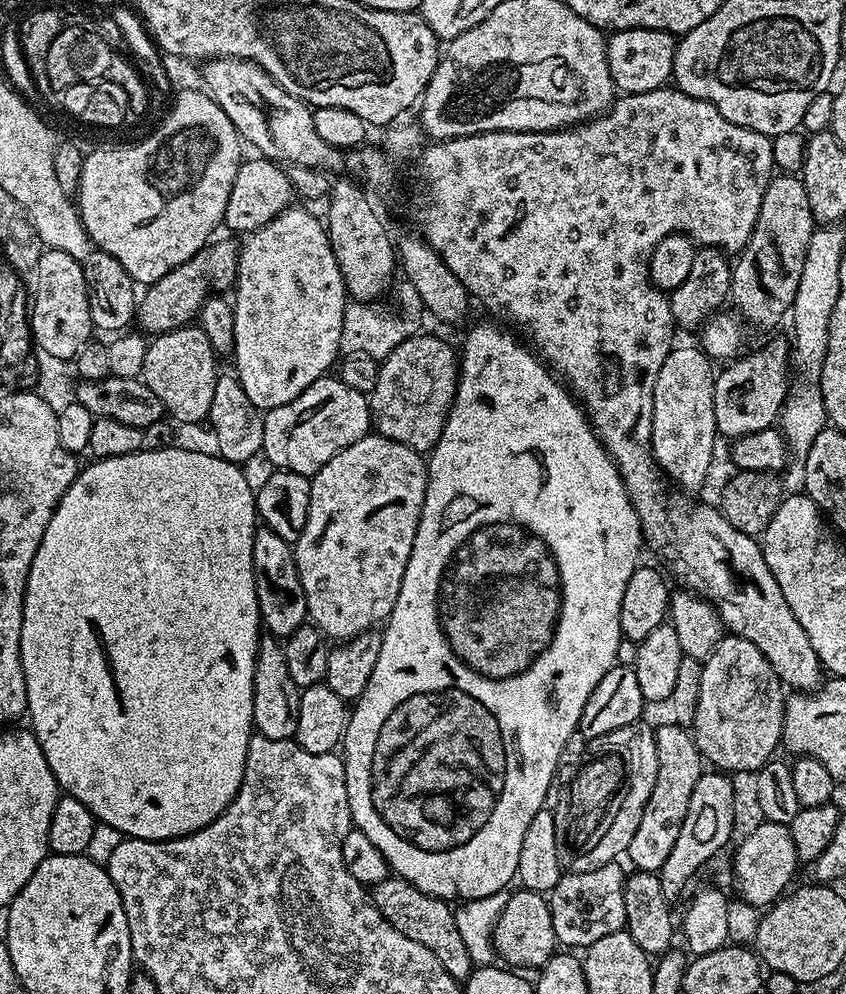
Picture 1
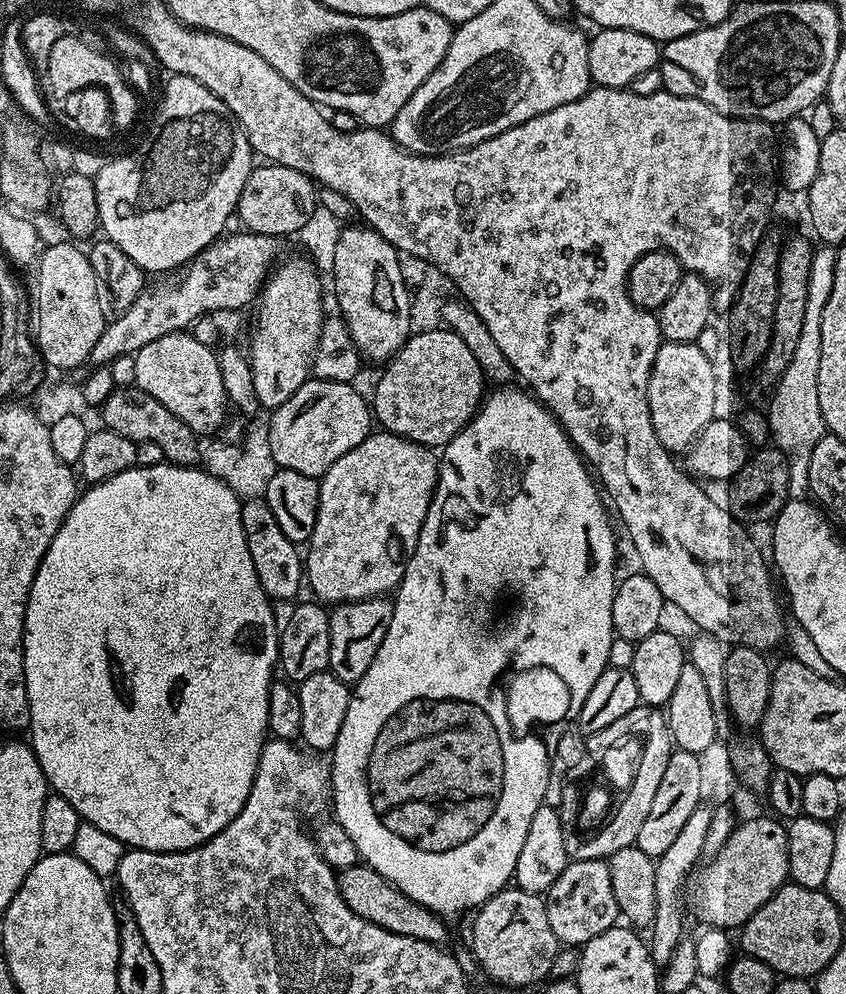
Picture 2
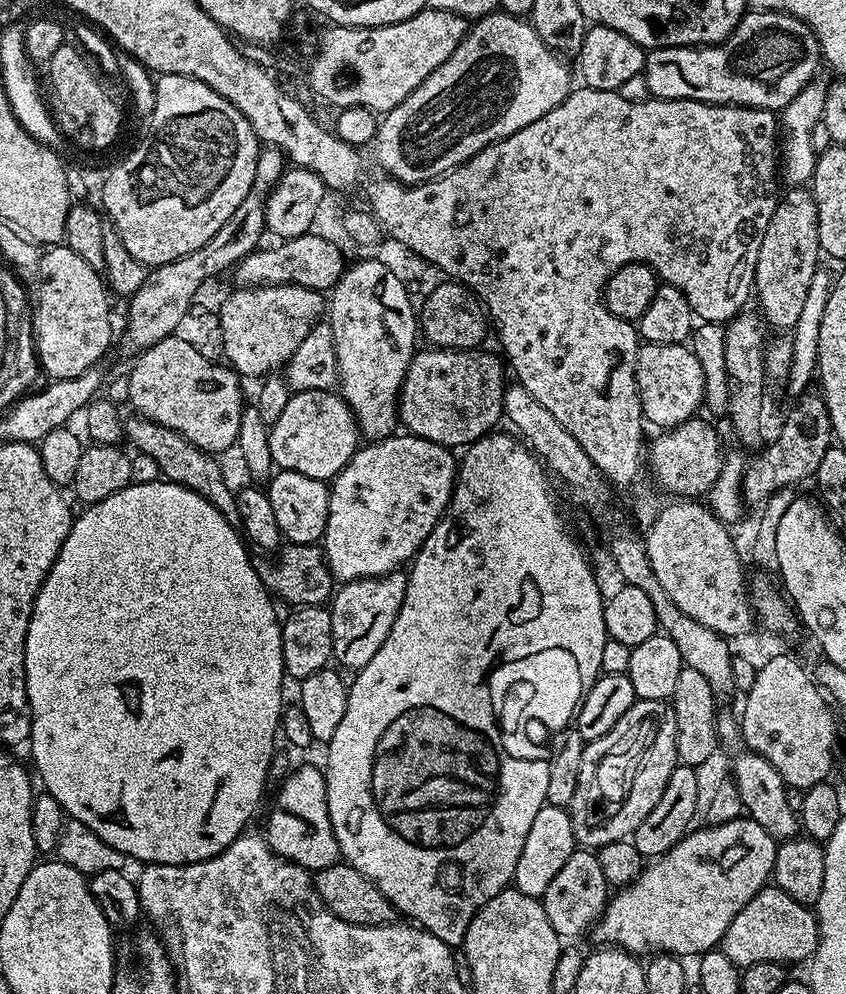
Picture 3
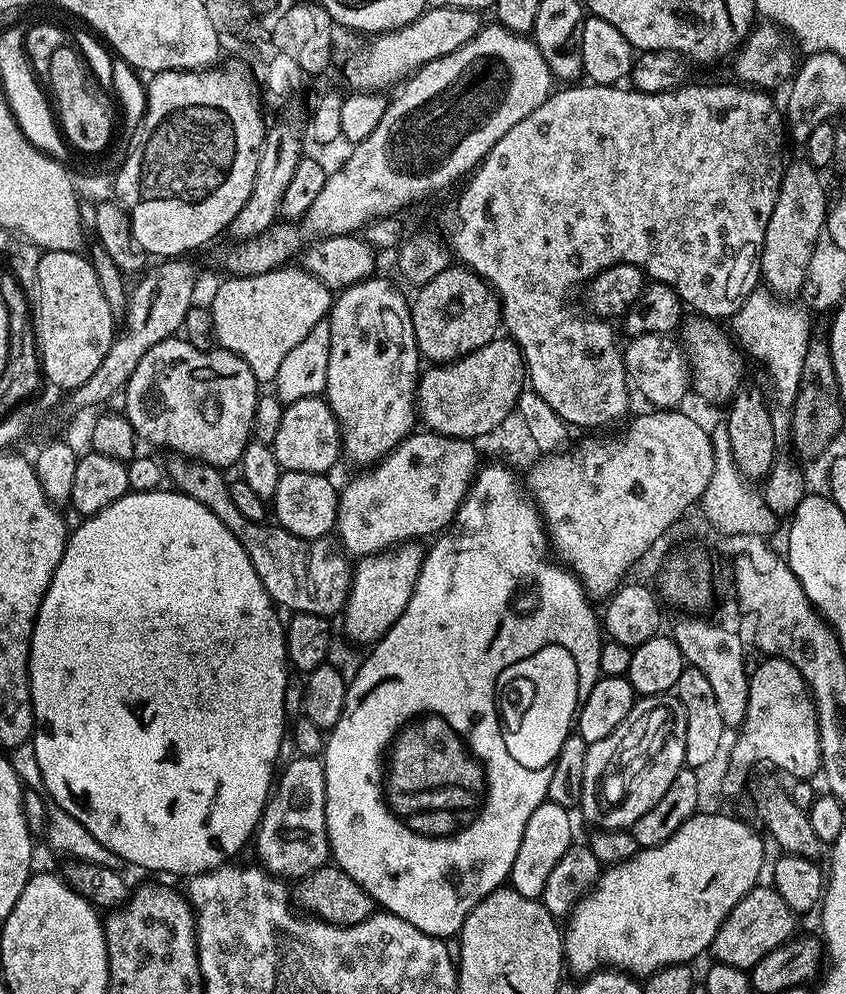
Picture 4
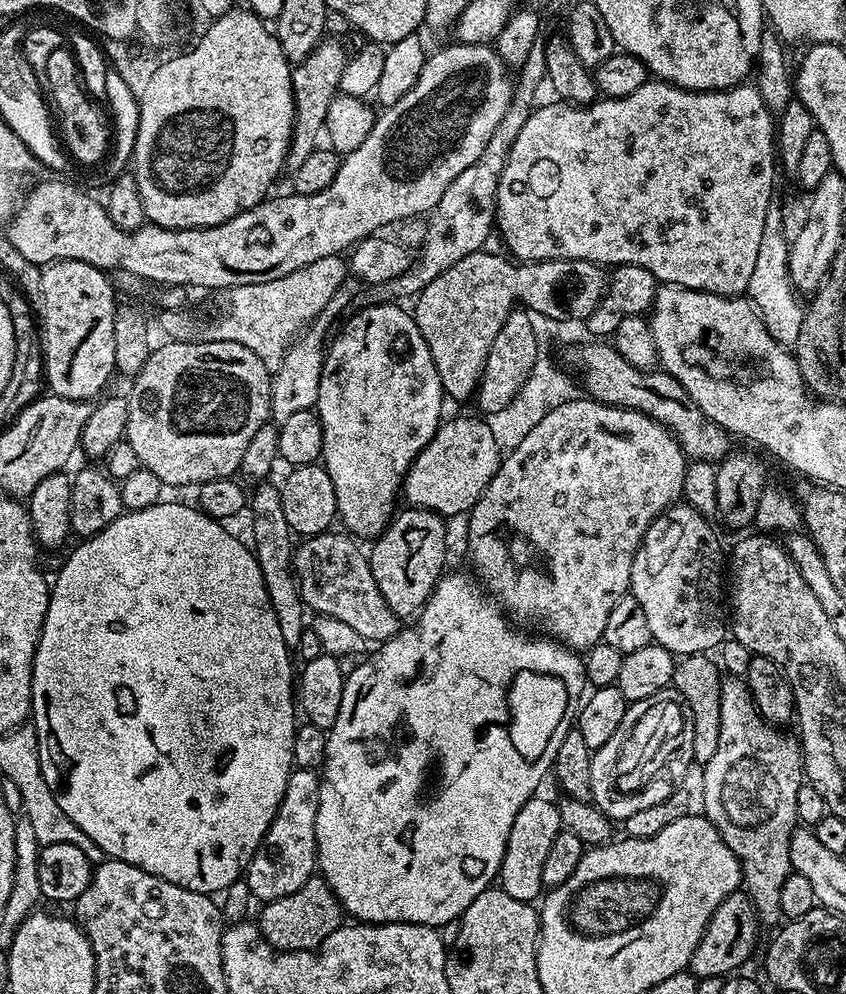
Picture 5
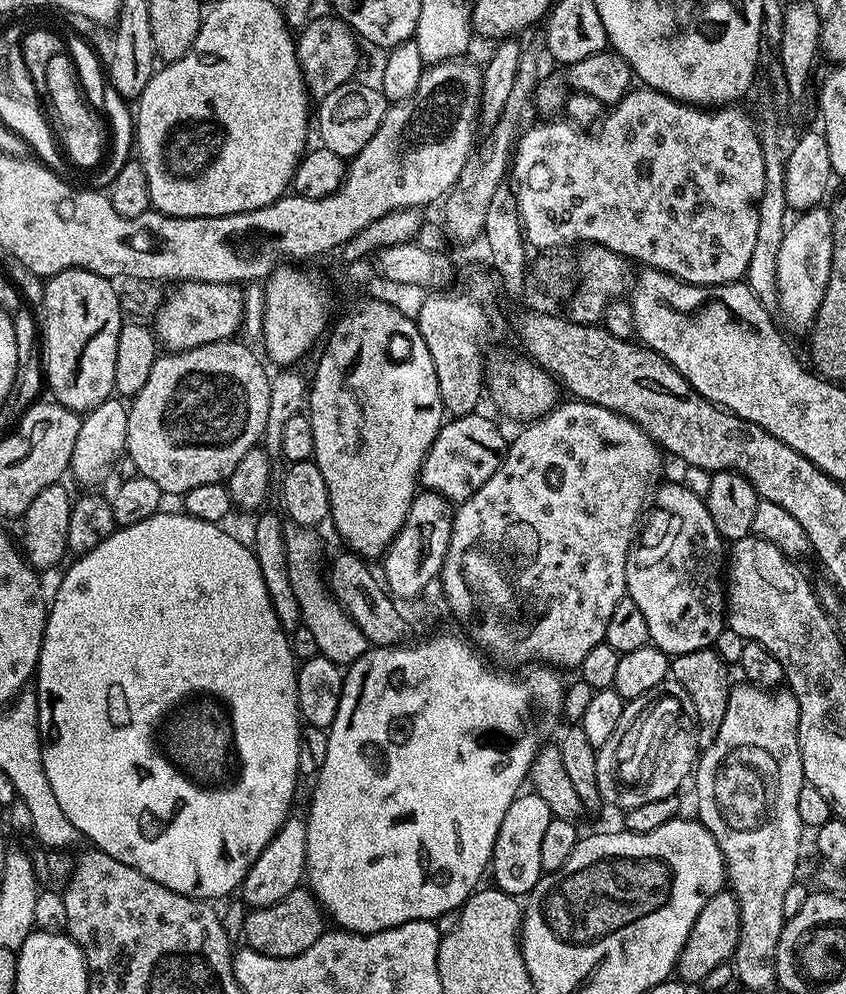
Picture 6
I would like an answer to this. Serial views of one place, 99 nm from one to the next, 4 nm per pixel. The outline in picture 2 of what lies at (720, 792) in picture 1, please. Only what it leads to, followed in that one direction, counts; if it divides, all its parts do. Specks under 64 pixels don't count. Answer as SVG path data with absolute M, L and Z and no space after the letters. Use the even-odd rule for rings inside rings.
M701 806L690 814L686 821L686 826L678 833L678 839L666 849L666 854L655 857L656 869L654 870L654 902L656 903L656 913L654 922L650 929L650 951L652 961L658 966L666 965L670 962L670 954L680 940L685 939L684 932L684 904L682 896L684 894L684 883L689 883L690 875L697 867L696 862L703 857L703 843L706 839L706 830L710 824L710 818L713 809L707 806ZM693 867L693 868L692 868ZM689 874L689 876L688 876Z

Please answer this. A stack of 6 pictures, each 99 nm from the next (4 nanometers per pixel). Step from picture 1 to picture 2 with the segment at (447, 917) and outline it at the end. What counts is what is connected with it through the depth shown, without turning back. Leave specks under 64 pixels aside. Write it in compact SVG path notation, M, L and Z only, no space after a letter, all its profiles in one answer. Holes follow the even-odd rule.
M357 862L349 868L339 869L336 887L339 888L346 906L350 906L350 910L354 910L358 918L366 918L366 922L399 936L409 936L437 946L447 945L448 928L444 925L447 924L445 917L406 898L406 894L402 894L389 880L382 878L382 874L378 874L367 864Z

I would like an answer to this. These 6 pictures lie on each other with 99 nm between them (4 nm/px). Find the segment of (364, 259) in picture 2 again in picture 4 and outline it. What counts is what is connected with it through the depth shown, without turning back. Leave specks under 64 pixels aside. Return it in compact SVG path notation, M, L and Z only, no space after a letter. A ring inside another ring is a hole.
M369 278L355 284L352 288L343 289L335 297L330 311L330 366L326 368L326 386L324 387L324 396L328 401L330 410L336 419L338 429L338 443L345 457L349 456L356 464L375 465L384 460L391 452L395 452L397 446L408 436L411 436L418 424L418 385L422 380L422 357L419 346L415 342L414 326L411 324L411 310L409 301L400 292L392 289L392 284L388 280L376 280Z

